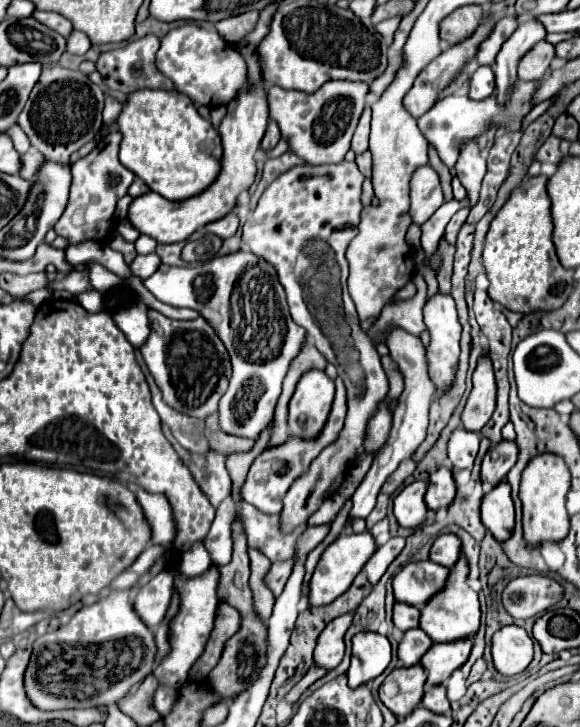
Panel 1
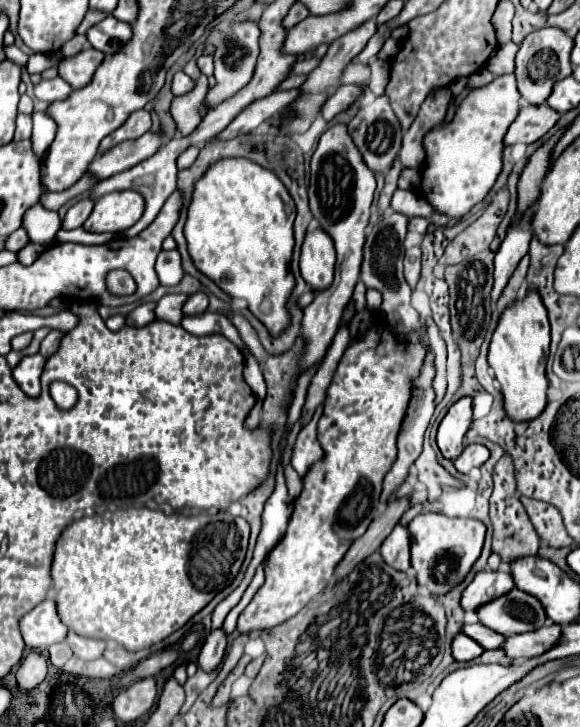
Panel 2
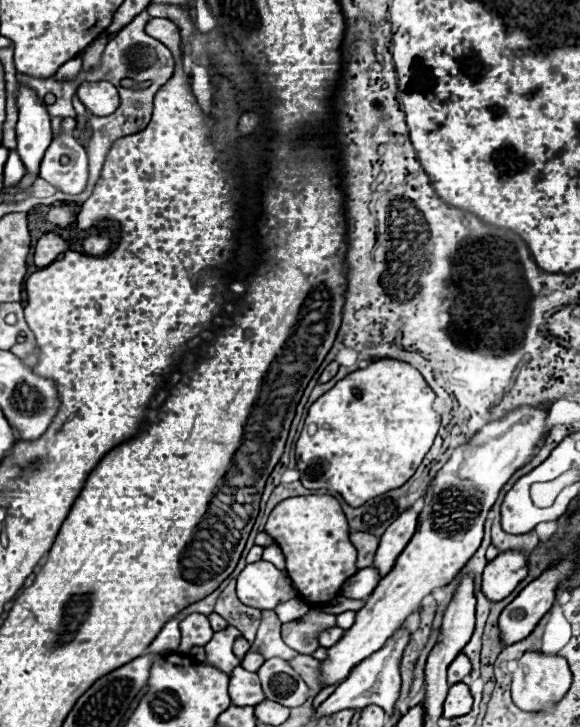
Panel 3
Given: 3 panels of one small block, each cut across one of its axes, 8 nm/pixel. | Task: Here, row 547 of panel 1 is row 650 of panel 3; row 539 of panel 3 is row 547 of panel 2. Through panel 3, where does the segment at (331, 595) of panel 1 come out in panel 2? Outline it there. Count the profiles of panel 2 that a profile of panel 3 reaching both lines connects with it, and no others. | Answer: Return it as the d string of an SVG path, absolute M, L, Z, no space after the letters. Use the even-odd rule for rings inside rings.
M428 512L418 514L408 524L408 530L412 534L412 568L418 574L418 584L426 586L434 596L444 596L468 576L470 568L480 558L486 526L472 518L450 518Z

